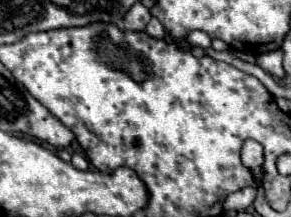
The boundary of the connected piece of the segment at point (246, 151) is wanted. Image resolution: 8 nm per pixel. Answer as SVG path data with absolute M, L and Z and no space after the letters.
M247 141L243 145L243 151L241 151L241 159L245 163L245 167L249 167L251 171L261 171L261 161L263 161L263 149L257 141Z

